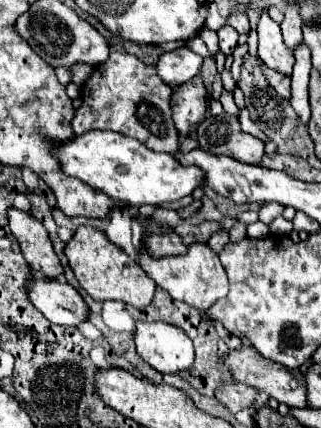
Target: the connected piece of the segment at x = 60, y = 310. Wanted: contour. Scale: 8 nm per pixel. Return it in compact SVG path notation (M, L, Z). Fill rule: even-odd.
M31 279L29 299L55 325L79 325L89 317L89 307L69 283Z

